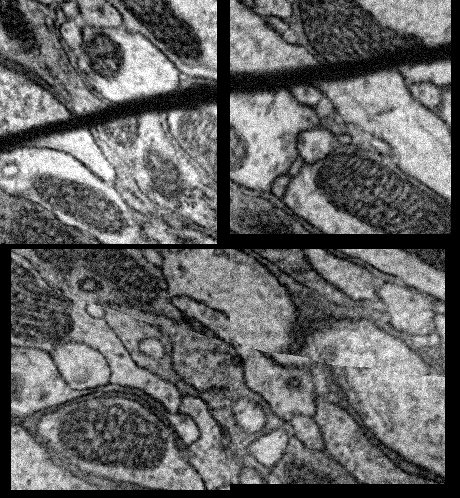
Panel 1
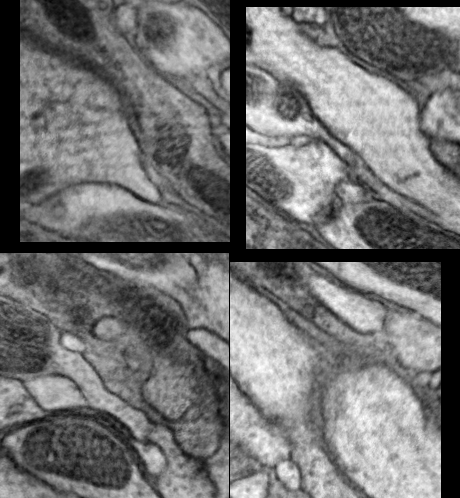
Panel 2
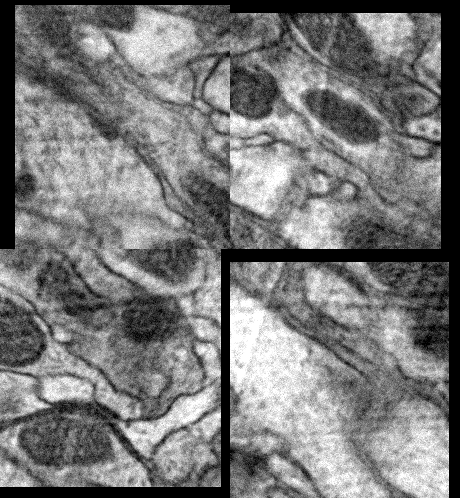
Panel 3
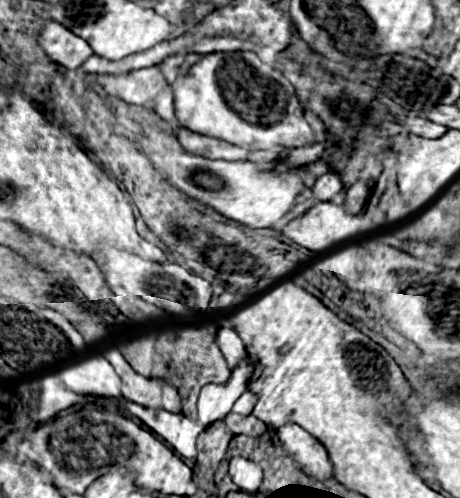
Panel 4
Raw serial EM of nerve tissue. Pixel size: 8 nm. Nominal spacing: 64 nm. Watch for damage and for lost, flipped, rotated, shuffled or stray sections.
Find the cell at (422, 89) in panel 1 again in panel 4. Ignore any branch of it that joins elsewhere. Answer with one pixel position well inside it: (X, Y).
(425, 128)

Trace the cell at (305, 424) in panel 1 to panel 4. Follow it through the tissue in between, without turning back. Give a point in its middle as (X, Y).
(311, 456)

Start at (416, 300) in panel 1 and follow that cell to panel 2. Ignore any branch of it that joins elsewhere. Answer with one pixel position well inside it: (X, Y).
(419, 345)

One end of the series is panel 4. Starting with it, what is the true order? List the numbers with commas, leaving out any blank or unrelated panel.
4, 3, 2, 1

